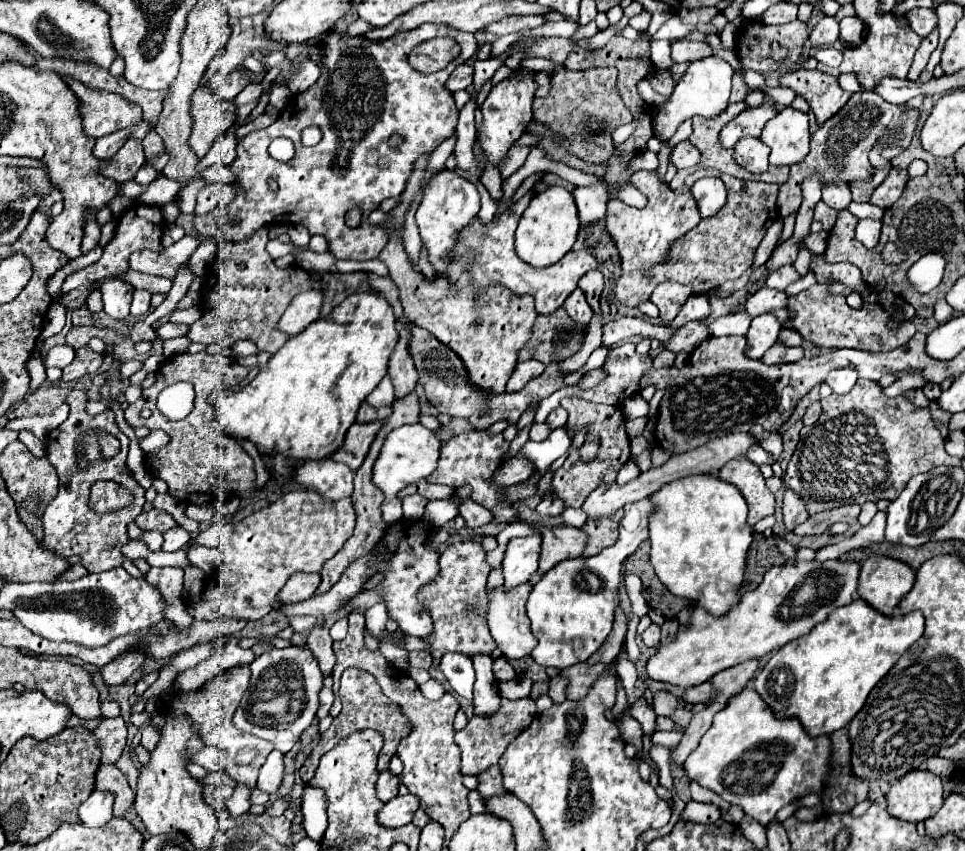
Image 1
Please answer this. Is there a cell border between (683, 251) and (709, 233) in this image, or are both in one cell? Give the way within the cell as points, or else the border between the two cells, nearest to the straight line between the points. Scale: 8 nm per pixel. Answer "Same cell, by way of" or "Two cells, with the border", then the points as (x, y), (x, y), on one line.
Same cell, by way of (696, 246)

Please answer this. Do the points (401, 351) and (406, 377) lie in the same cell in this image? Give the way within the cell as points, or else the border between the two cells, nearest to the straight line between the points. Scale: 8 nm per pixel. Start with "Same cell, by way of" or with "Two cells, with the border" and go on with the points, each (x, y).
Same cell, by way of (395, 366)

